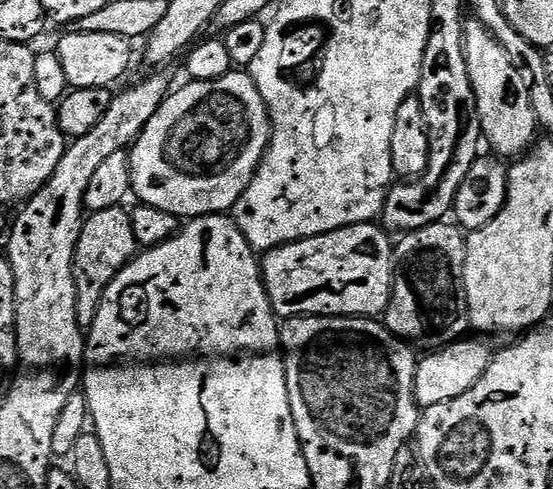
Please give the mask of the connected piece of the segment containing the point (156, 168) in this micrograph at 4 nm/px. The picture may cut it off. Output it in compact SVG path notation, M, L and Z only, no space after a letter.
M230 71L214 81L190 80L182 89L174 88L151 115L151 123L131 146L132 192L142 205L167 211L179 219L225 215L247 191L255 171L269 150L269 112L245 71Z

